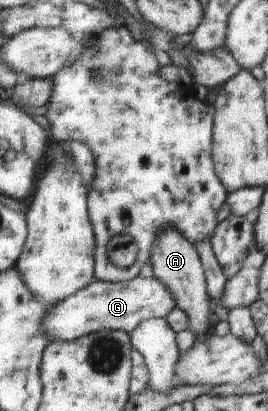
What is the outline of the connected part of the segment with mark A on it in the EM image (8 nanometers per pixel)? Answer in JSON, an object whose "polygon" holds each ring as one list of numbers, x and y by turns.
{"polygon":[[165,228,159,233,150,249,149,259,153,267,153,275,162,281,176,301,176,307,182,309,188,317,190,331,195,337,205,337,213,332,210,315,210,297,206,288,206,277,195,246,175,228]]}

